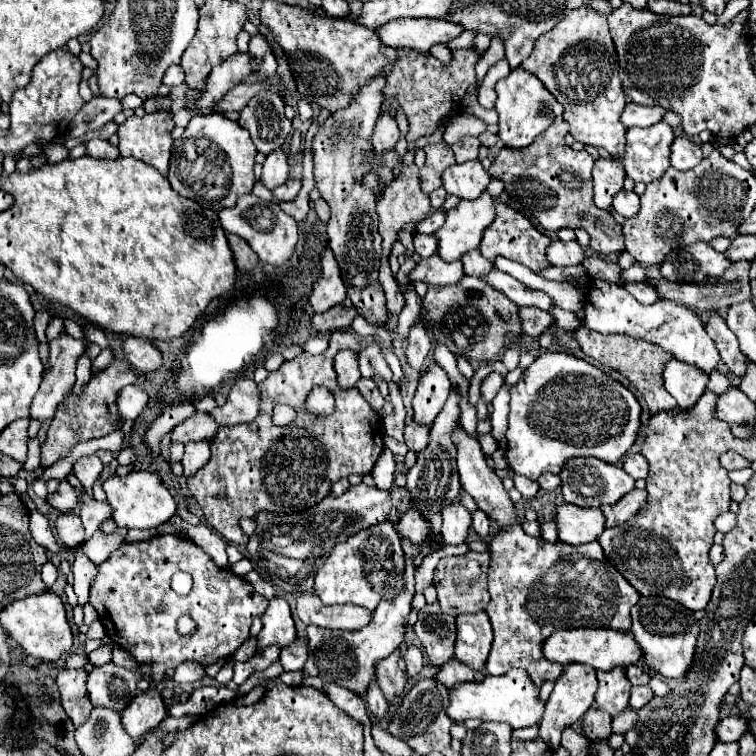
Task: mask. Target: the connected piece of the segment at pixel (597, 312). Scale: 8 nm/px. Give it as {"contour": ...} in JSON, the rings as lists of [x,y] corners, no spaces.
{"contour":[[[591,280],[585,290],[585,316],[583,324],[601,334],[625,334],[633,338],[643,338],[647,342],[667,348],[677,360],[695,364],[703,372],[711,374],[719,364],[719,352],[715,342],[707,336],[699,316],[683,304],[671,300],[657,300],[651,306],[639,304],[625,288],[605,280]]]}

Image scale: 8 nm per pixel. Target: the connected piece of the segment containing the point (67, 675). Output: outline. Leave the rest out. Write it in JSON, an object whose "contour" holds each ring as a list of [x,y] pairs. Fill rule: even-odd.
{"contour":[[[61,670],[55,678],[55,682],[59,686],[59,694],[61,694],[61,706],[67,712],[67,716],[71,718],[75,728],[87,720],[87,716],[93,708],[89,702],[89,696],[87,696],[85,680],[87,680],[85,670]]]}

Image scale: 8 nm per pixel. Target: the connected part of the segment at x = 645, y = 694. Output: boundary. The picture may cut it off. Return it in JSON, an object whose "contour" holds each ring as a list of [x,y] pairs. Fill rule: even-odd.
{"contour":[[[635,686],[633,692],[631,692],[631,702],[629,702],[629,706],[635,708],[635,710],[639,710],[639,708],[643,708],[651,698],[653,698],[653,692],[651,692],[649,686]]]}

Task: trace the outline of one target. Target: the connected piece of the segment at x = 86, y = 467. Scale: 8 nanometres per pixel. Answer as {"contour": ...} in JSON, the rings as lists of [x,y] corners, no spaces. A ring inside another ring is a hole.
{"contour":[[[95,454],[85,456],[85,458],[81,458],[79,462],[73,464],[73,474],[79,478],[79,482],[81,482],[81,486],[85,490],[91,490],[91,486],[99,478],[101,470],[103,470],[103,462]]]}

